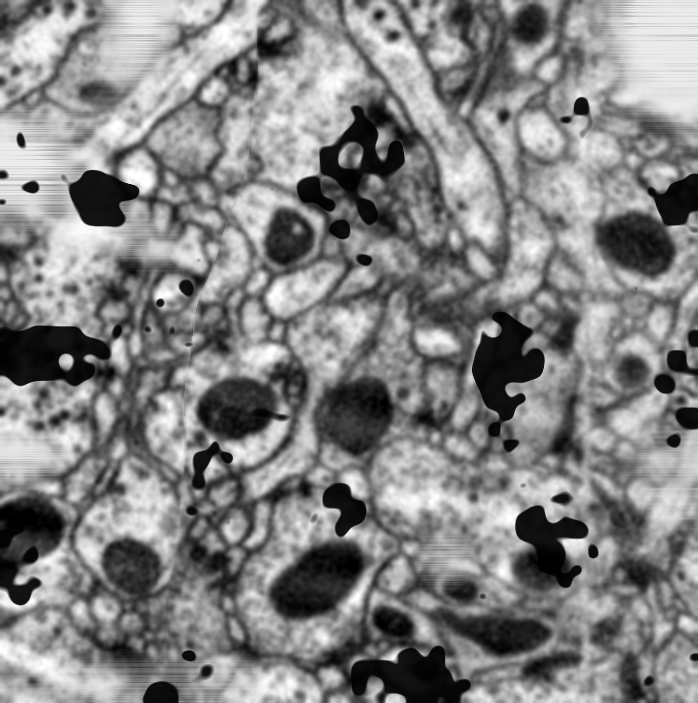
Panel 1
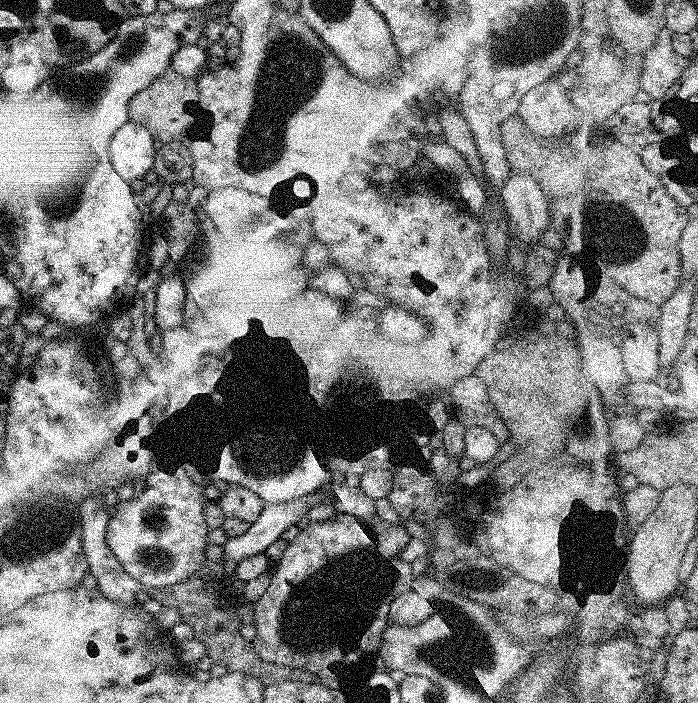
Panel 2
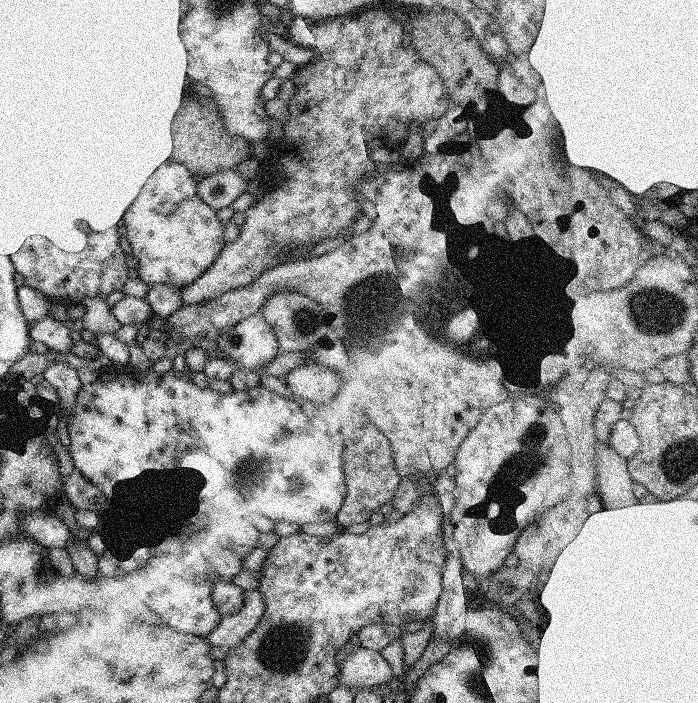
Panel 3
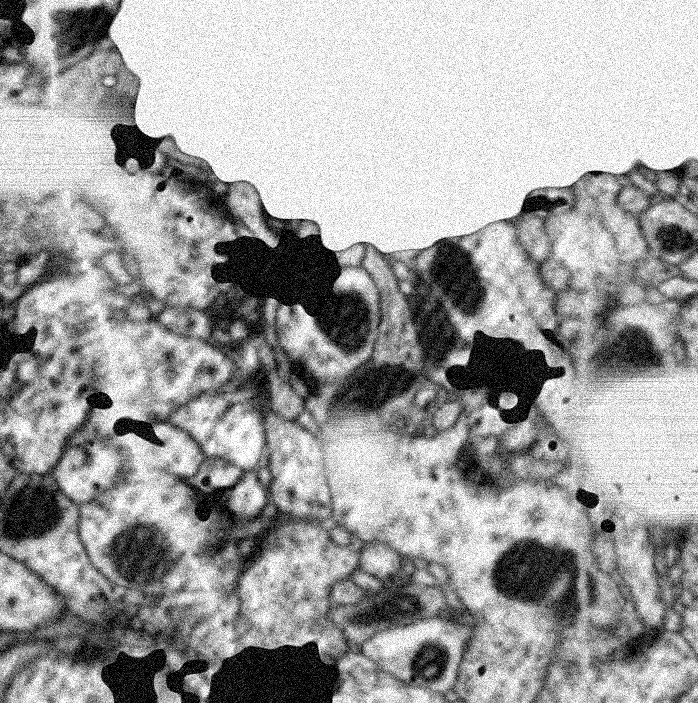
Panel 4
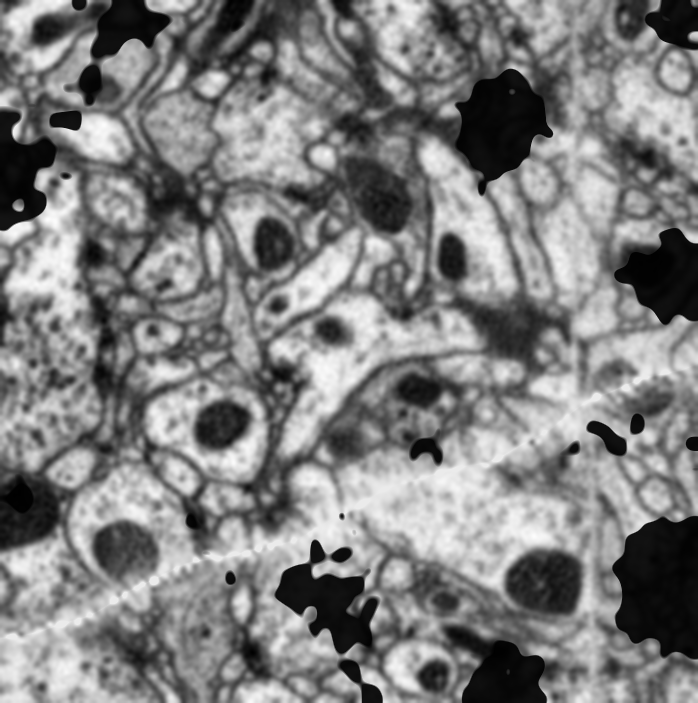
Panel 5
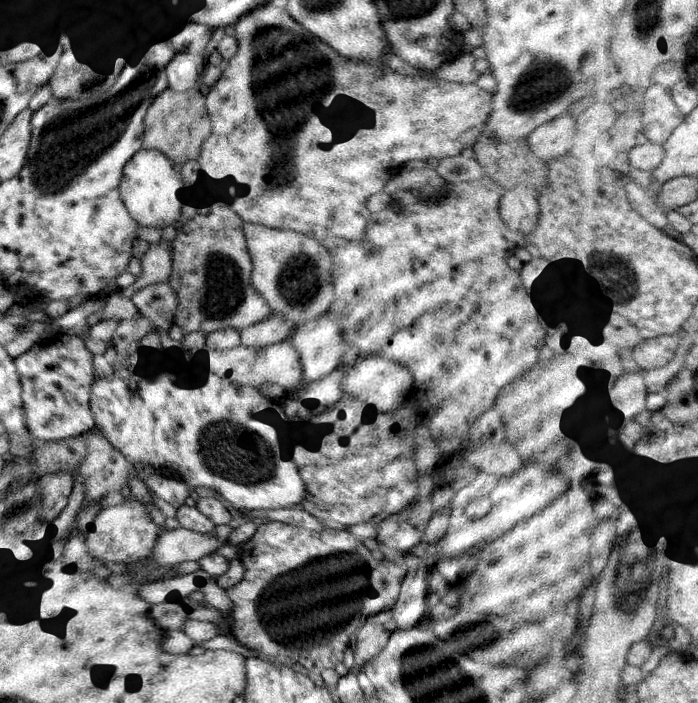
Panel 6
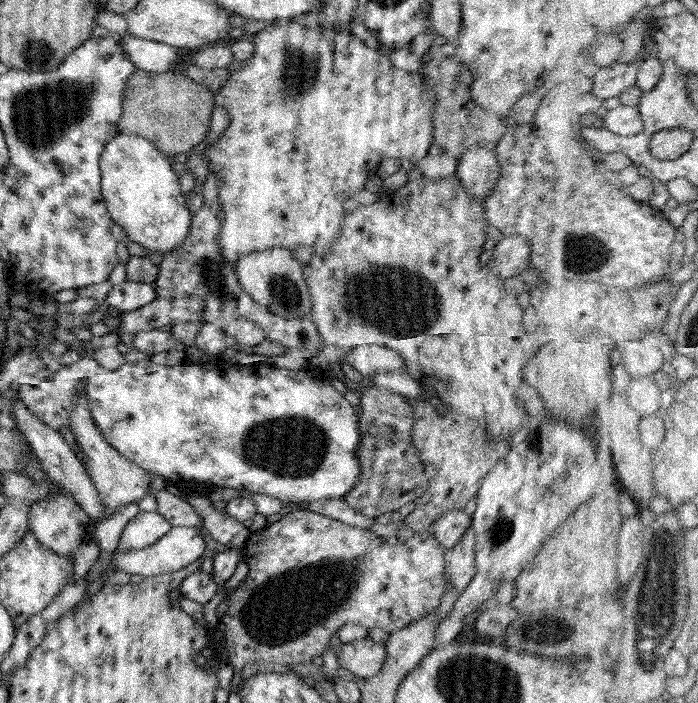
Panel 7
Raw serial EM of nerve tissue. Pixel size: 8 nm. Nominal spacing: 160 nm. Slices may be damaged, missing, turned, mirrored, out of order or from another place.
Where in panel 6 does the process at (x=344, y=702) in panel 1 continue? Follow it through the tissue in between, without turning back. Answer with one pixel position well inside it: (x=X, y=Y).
(x=350, y=693)

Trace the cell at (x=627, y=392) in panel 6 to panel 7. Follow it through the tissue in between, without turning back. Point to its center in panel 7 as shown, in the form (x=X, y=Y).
(x=646, y=396)

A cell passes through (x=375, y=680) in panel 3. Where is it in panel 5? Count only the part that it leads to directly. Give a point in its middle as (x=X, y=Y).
(x=397, y=575)

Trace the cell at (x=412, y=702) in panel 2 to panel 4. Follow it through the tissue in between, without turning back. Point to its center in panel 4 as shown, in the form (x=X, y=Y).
(x=426, y=655)

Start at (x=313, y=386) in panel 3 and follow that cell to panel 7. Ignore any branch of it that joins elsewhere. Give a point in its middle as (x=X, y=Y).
(x=368, y=359)

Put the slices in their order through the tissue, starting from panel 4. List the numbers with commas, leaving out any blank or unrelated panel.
4, 5, 1, 2, 6, 7, 3

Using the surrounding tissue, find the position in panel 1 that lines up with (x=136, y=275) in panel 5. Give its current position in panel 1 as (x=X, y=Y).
(x=142, y=288)

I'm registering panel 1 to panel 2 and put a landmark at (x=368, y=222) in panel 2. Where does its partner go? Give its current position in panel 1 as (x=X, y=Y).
(x=377, y=243)

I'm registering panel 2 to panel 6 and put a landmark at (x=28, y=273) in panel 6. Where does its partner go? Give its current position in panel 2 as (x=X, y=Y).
(x=49, y=292)

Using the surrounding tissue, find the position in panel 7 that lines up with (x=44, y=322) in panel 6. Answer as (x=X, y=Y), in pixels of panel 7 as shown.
(x=30, y=326)

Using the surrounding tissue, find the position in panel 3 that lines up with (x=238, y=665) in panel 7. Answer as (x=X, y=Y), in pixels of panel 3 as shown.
(x=257, y=693)

